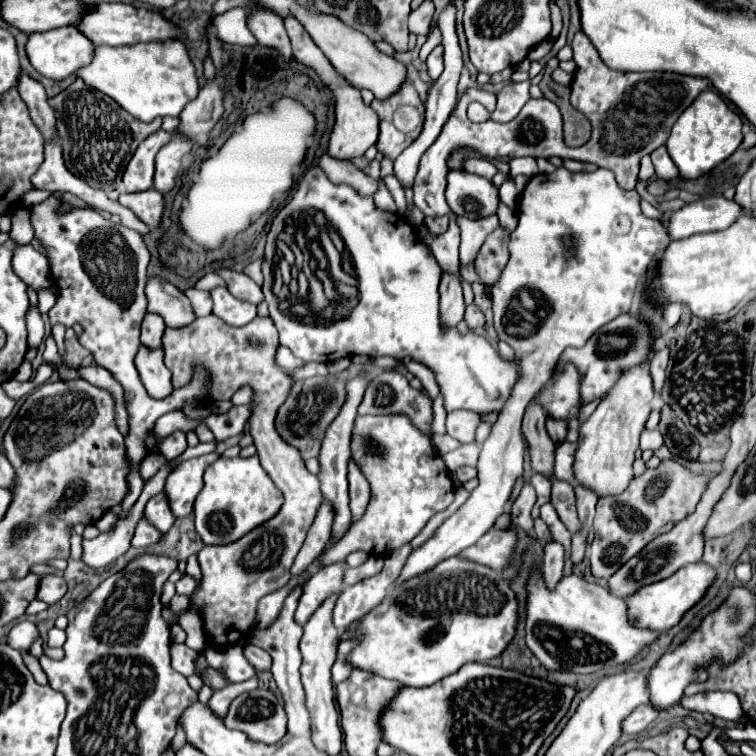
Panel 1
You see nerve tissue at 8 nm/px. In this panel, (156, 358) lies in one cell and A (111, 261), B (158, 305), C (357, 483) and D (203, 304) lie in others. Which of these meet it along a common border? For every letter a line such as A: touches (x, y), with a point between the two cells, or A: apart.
A: touches (140, 379)
B: apart
C: apart
D: apart

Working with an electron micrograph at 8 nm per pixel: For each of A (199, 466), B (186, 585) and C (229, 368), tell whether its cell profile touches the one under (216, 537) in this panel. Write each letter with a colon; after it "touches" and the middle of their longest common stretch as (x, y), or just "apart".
A: touches (202, 483)
B: apart
C: touches (266, 519)

